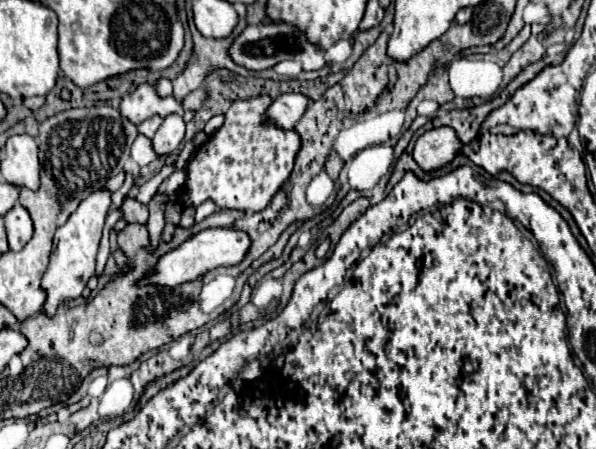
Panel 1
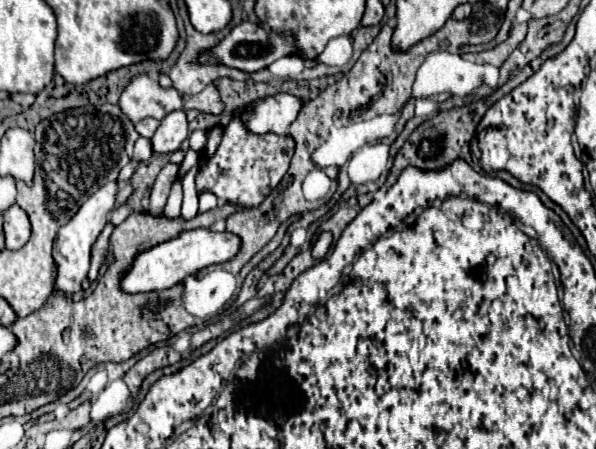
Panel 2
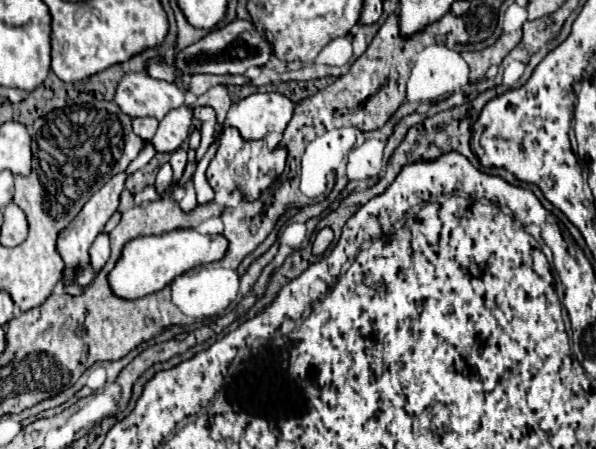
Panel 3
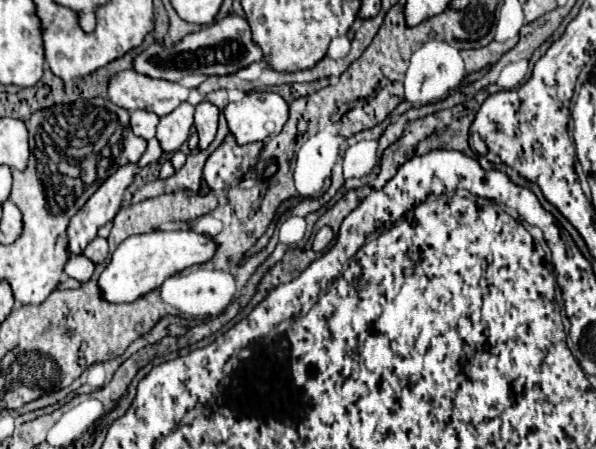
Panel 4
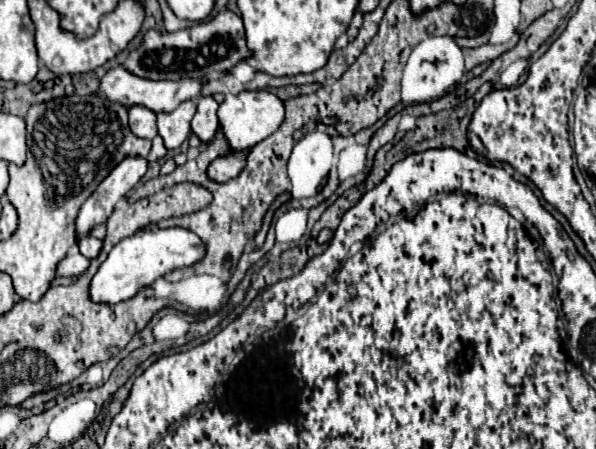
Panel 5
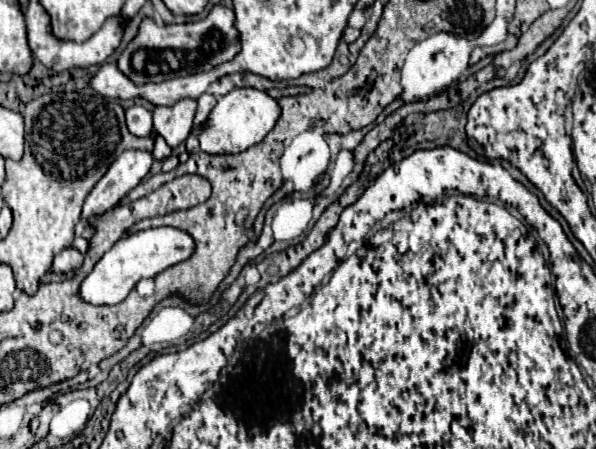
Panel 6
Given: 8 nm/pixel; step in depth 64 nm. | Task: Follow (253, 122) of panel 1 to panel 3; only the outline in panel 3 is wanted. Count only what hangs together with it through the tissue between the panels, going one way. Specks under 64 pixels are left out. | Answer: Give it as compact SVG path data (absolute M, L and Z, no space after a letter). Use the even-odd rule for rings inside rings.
M228 128L228 130L224 130L224 134L220 138L220 146L206 170L206 178L214 190L220 190L220 188L242 190L242 196L246 200L256 200L260 196L260 192L264 192L282 174L284 164L286 164L284 148L270 150L266 146L266 140L246 142L246 140L242 140L242 136L236 128Z

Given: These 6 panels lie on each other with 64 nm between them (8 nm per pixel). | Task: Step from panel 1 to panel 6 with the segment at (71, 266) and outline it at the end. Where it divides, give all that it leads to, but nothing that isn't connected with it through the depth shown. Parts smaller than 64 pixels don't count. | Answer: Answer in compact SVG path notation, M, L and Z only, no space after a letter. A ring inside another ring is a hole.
M148 150L122 152L86 196L82 218L104 214L108 208L116 206L118 200L122 200L132 188L136 188L140 180L150 172L152 162L154 158Z

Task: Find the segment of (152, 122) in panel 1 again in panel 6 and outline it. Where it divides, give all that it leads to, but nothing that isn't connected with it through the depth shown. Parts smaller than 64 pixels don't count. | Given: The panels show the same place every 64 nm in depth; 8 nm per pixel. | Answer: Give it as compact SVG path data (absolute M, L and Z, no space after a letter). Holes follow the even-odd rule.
M130 106L126 108L126 124L128 124L128 130L134 134L134 136L150 136L152 132L152 112L146 110L144 106Z

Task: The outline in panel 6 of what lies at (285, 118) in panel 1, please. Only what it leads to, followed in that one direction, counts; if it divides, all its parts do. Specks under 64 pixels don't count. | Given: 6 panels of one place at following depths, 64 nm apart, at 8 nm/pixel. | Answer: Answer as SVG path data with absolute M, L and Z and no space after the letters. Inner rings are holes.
M232 88L228 94L218 98L218 104L212 108L208 120L194 126L192 134L200 140L200 150L206 154L240 154L258 144L274 128L278 116L278 102L266 92L254 88Z

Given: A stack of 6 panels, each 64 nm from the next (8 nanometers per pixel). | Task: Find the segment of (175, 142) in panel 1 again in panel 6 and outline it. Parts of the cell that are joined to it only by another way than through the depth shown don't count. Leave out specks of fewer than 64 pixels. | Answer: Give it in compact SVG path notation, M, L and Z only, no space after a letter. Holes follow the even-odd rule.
M182 98L174 106L158 106L154 110L154 128L168 142L168 146L176 148L192 132L194 116L196 100Z

